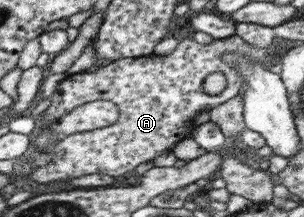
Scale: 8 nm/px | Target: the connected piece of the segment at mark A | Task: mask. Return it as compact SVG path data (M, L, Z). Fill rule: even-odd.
M237 34L225 39L214 39L209 44L201 44L192 38L180 40L177 49L171 55L159 56L153 53L151 56L143 56L140 58L121 58L112 61L106 66L100 67L95 71L84 71L73 74L60 82L51 95L51 107L45 111L40 121L41 132L36 138L39 153L47 154L47 147L55 146L56 151L51 162L43 165L43 168L37 167L32 169L29 177L34 183L45 185L45 183L53 184L55 181L67 182L70 179L83 177L83 175L106 174L115 178L129 173L137 169L138 165L146 161L152 161L161 155L163 151L169 151L177 145L182 139L192 137L194 129L198 126L194 124L195 115L199 115L203 109L211 111L214 107L221 107L222 103L228 102L230 99L236 98L242 91L244 81L240 75L240 69L233 67L222 60L224 53L241 52L252 57L252 62L268 62L271 54L267 47L259 47L247 43ZM212 73L224 73L227 78L227 87L217 95L205 93L205 80ZM97 100L111 100L120 107L120 121L109 127L86 131L83 133L74 133L65 139L58 139L57 145L52 145L54 139L53 131L50 125L55 120L60 120L76 107Z

